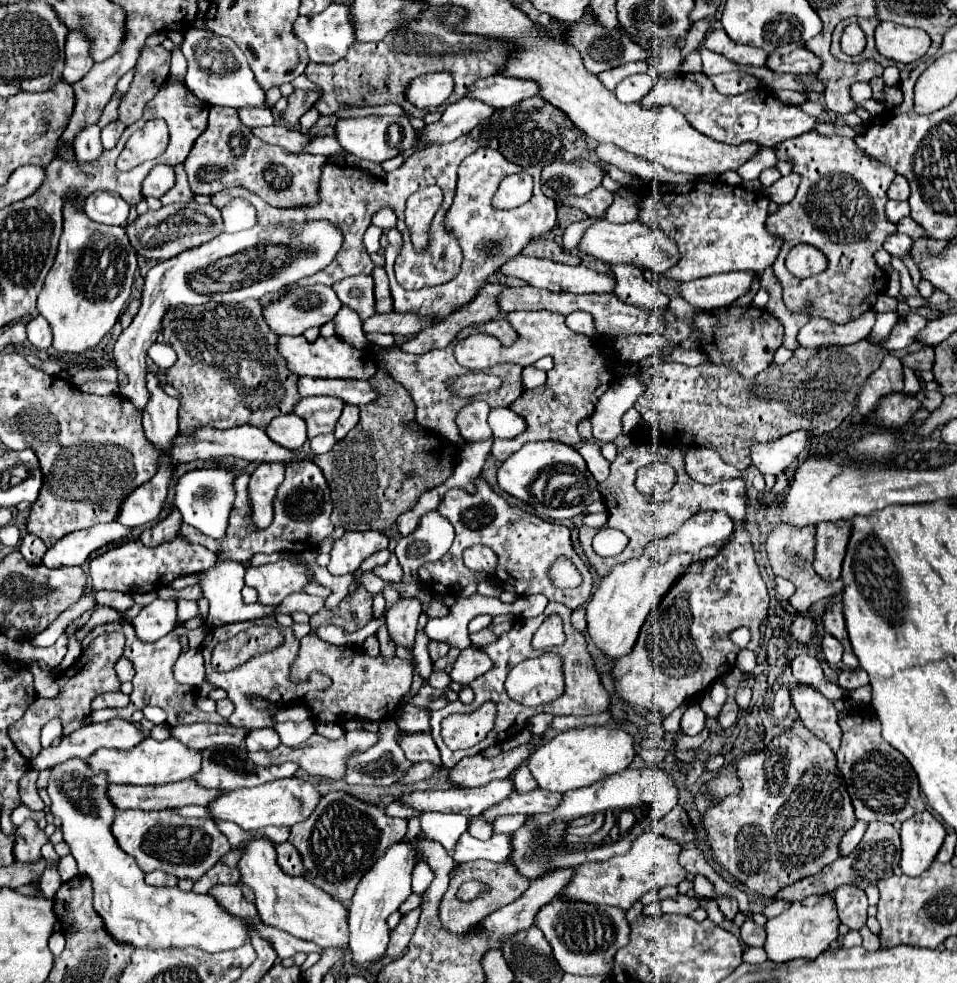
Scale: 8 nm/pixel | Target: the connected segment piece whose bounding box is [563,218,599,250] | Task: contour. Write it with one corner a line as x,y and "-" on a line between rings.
588,218
569,225
563,235
563,249
569,250
572,246
577,246
579,240
581,240
581,236
583,236
583,232
597,220
599,218

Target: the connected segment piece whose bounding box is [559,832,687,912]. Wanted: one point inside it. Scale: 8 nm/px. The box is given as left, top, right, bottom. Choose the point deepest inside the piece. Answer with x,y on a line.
651,862

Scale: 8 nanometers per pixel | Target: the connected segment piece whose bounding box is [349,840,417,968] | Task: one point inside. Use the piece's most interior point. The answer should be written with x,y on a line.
385,887

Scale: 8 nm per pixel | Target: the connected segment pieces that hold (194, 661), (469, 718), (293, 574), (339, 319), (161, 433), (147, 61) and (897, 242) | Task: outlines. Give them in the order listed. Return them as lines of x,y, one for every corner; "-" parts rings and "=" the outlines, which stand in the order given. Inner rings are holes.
191,648
181,654
173,666
173,676
181,684
189,684
199,688
205,682
205,668
203,668
203,654
199,648
=
485,702
473,714
451,714
443,724
443,742
451,750
471,748
479,744
495,722
493,702
=
279,560
259,568
247,568
245,584
257,590
257,602
263,606
277,606
285,596
303,592
309,584
307,566
293,560
=
343,306
339,314
333,318
333,324
335,324
335,334
341,340
347,340
351,346
357,346
357,348
369,348
369,340
361,330
363,322
355,310
=
147,370
147,390
149,402
143,410
145,436
157,446
157,450
167,452
177,434
179,402
161,390
161,382
153,370
=
143,46
135,64
135,76
127,96
121,100
119,120
129,126
143,116
145,104
157,94
169,74
171,54
163,46
=
895,232
895,234
891,234
891,236
885,240
883,248
885,248
889,254
895,254
895,256
901,258
901,256
905,256
905,254
911,250
911,238
905,236
905,234

